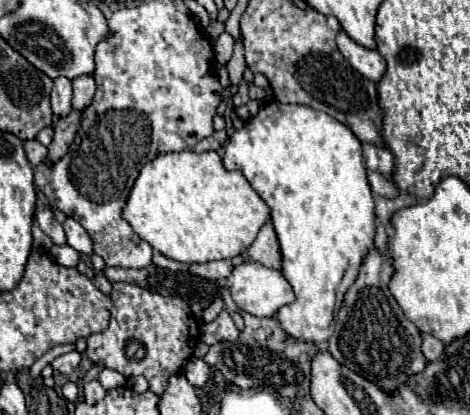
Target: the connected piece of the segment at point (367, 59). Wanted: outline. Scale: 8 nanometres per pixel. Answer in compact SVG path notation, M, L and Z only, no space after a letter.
M345 31L337 33L337 47L339 47L341 55L351 63L351 67L357 69L363 77L367 77L371 81L379 81L383 77L385 59L375 49L361 47Z

